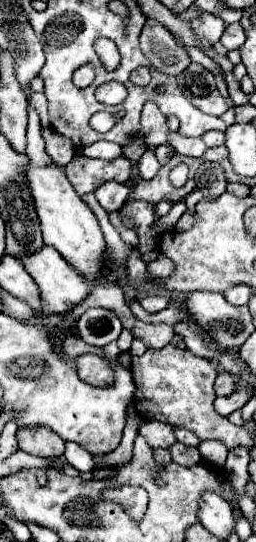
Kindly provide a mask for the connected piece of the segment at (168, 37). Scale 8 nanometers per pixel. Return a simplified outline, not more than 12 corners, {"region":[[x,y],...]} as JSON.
{"region":[[154,19],[140,35],[160,73],[180,75],[190,63],[172,33]]}

